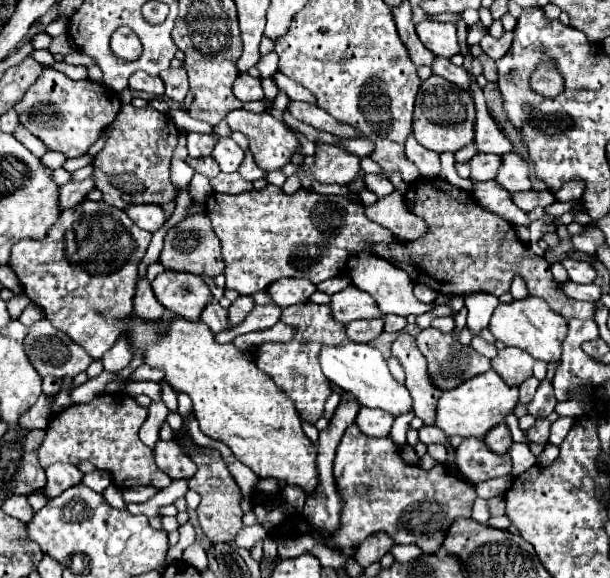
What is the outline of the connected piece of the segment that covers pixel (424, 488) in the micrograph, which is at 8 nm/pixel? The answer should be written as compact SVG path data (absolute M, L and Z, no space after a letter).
M350 425L338 445L334 459L334 479L342 495L342 527L334 535L318 535L302 517L278 525L280 533L306 533L330 549L352 549L374 533L386 533L396 543L414 543L422 553L436 553L456 517L470 517L476 491L470 483L456 477L444 463L430 471L402 461L392 437L368 437L356 425Z

